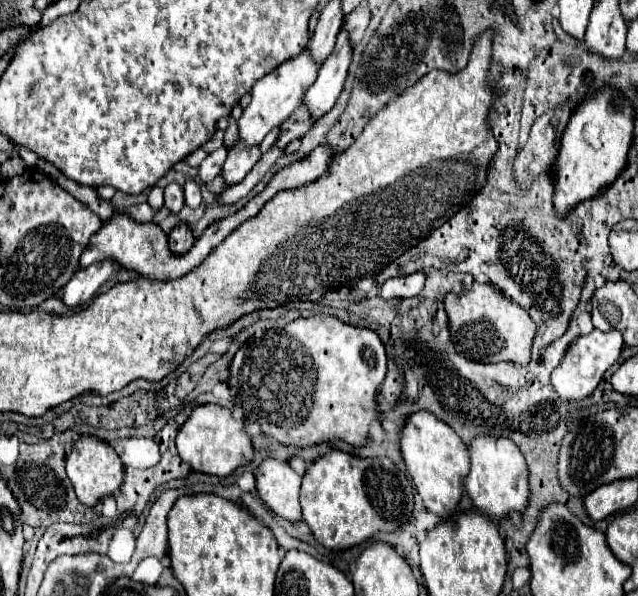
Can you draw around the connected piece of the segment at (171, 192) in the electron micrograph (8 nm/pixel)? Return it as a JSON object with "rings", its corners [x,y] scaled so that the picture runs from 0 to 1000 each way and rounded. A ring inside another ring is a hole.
{"rings":[[[265,307],[259,314],[259,347],[268,351],[268,357],[281,357],[281,351],[290,344],[287,317],[281,307]]]}

